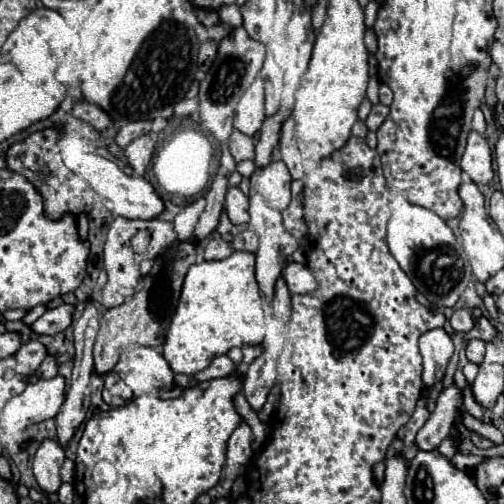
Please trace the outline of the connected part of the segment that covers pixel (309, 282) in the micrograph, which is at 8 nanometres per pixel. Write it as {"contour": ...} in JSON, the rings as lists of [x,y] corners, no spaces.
{"contour":[[[290,261],[284,269],[282,269],[282,279],[286,281],[290,293],[310,293],[316,289],[316,279],[310,273],[310,269],[302,263],[294,263]]]}

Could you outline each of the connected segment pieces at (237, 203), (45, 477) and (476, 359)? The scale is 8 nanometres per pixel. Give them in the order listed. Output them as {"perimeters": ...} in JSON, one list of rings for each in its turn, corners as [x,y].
{"perimeters":[[[[230,187],[228,189],[224,209],[226,209],[230,221],[236,223],[236,225],[244,225],[250,219],[248,217],[248,197],[238,187]]],[[[44,439],[34,455],[34,477],[46,493],[56,493],[62,485],[60,467],[64,463],[64,449],[56,439]]],[[[472,339],[472,341],[468,341],[468,345],[466,345],[466,357],[472,361],[472,363],[482,363],[482,359],[484,359],[484,341],[480,341],[480,339]]]]}

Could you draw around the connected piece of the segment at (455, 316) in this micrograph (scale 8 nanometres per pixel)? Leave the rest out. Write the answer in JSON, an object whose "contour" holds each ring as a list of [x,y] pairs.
{"contour":[[[466,307],[456,309],[456,311],[452,313],[452,317],[450,317],[450,325],[452,325],[452,329],[454,329],[454,331],[462,331],[462,333],[470,331],[470,329],[474,327],[472,313],[470,313]]]}

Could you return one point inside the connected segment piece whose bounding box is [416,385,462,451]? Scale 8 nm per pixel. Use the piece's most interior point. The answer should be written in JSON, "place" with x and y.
{"place":[439,425]}

